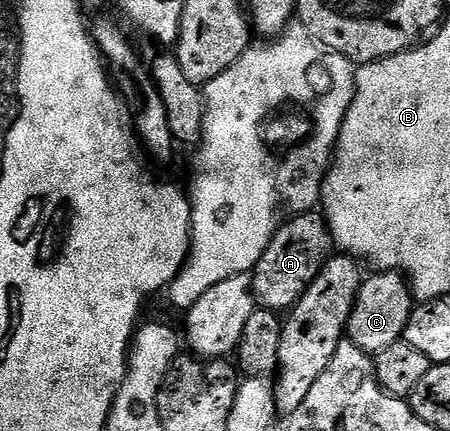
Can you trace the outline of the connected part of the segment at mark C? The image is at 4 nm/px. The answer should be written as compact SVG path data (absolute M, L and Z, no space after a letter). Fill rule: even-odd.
M396 271L370 274L362 280L362 288L346 326L346 335L349 342L373 357L380 353L380 349L388 349L388 345L399 342L405 336L408 317L414 312L416 300L405 275Z

